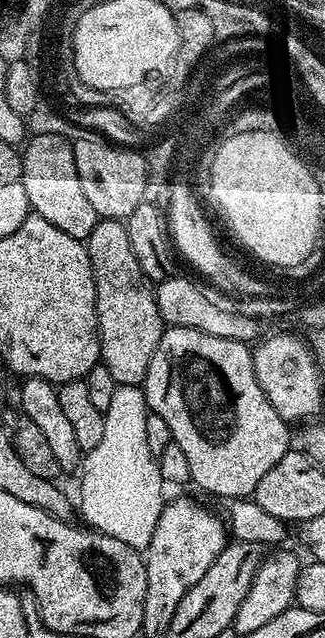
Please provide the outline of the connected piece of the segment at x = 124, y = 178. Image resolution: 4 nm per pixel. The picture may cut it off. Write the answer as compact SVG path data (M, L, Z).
M87 132L84 136L76 135L71 140L73 162L77 162L77 178L81 178L81 190L85 190L85 198L89 198L93 210L97 210L100 218L105 220L126 221L137 206L141 206L145 198L145 184L147 178L147 158L142 151L134 152L131 148L122 148L119 144L110 144L103 136L95 132Z

